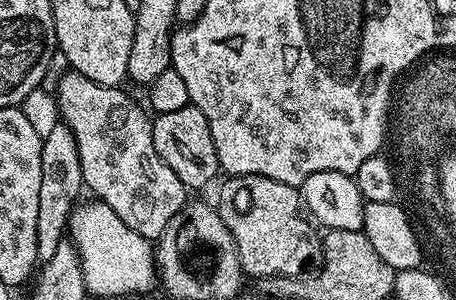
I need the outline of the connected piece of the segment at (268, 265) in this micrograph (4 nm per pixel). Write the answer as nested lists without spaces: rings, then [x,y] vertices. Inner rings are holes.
[[[236,175],[228,178],[226,182],[219,191],[217,210],[221,221],[225,221],[229,233],[233,235],[244,276],[253,275],[253,279],[257,281],[278,275],[294,279],[302,276],[310,268],[307,267],[310,263],[315,265],[320,262],[323,241],[316,224],[305,214],[300,188],[290,187],[281,181],[273,181],[260,175]]]

